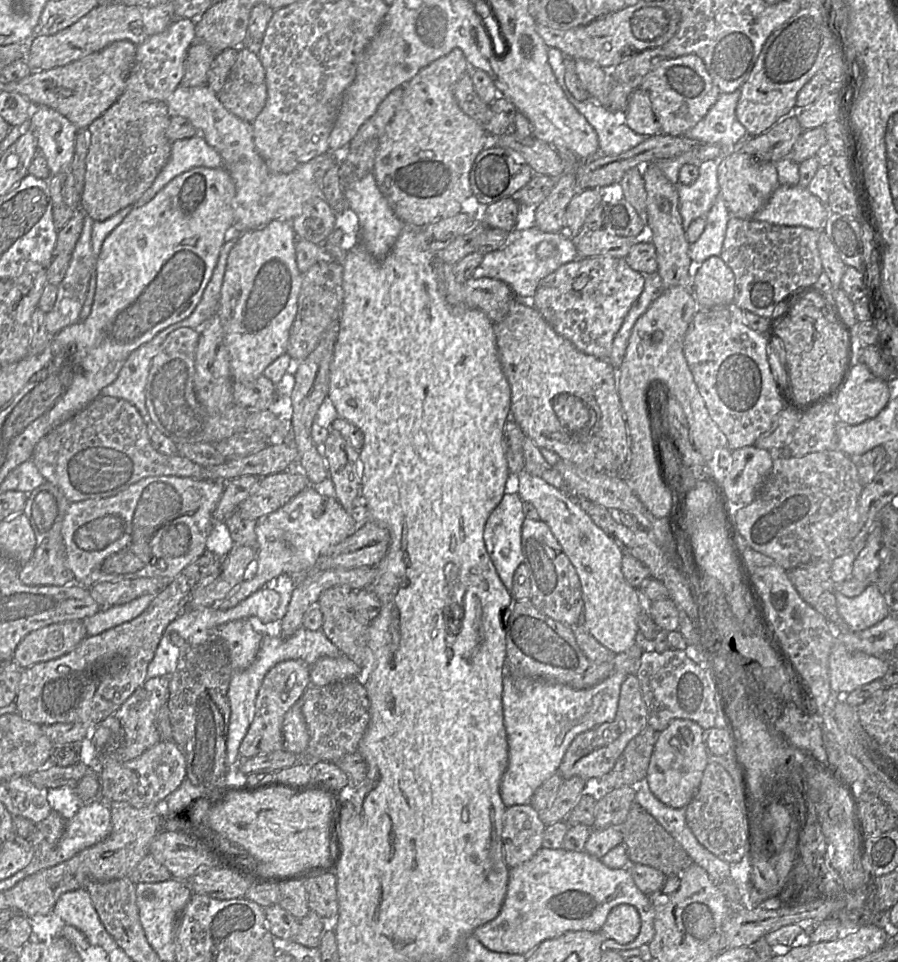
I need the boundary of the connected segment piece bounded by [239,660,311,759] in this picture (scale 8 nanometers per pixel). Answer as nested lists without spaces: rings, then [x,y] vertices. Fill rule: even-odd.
[[[286,660],[276,664],[268,671],[256,698],[254,720],[239,748],[241,759],[284,749],[283,720],[286,713],[302,697],[305,689],[311,684],[310,669],[311,666],[302,660]]]

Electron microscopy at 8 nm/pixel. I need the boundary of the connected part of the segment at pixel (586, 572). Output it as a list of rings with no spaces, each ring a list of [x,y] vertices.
[[[525,470],[518,473],[517,477],[519,497],[536,508],[540,521],[549,526],[577,571],[584,601],[581,623],[599,643],[615,654],[626,651],[636,642],[637,617],[643,609],[643,600],[637,589],[623,576],[624,553],[568,493],[561,492]]]

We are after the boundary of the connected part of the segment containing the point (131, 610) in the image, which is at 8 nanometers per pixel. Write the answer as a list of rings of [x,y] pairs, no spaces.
[[[145,594],[131,602],[101,609],[96,614],[83,619],[87,635],[99,635],[109,629],[135,619],[147,609],[154,597],[154,594]]]

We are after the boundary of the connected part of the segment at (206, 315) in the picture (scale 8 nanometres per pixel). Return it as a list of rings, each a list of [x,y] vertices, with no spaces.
[[[235,240],[225,241],[220,251],[218,262],[210,281],[204,290],[201,301],[189,317],[178,322],[178,324],[184,326],[182,326],[182,328],[200,329],[209,318],[217,313],[227,258],[234,244]]]

